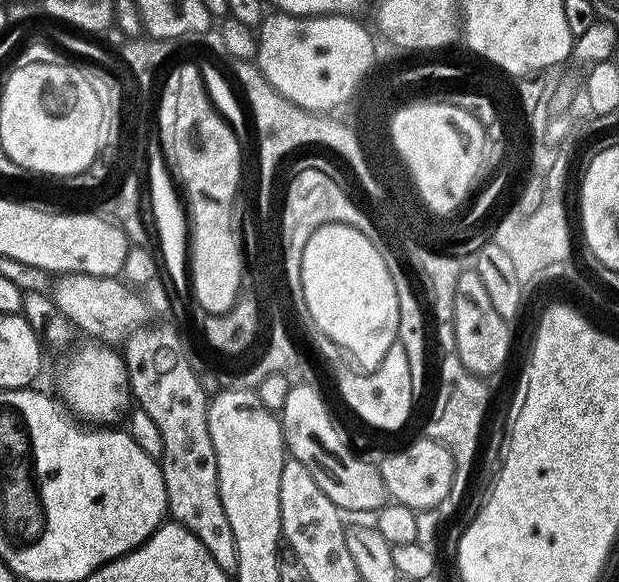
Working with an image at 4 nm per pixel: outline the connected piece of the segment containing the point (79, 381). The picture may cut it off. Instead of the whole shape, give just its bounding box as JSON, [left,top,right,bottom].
[60,343,130,423]

